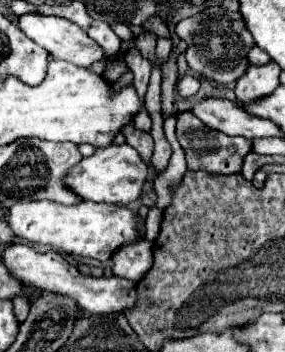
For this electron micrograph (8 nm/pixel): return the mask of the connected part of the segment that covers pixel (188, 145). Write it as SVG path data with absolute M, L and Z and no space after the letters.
M183 112L177 116L177 140L187 156L189 170L205 170L211 174L237 174L241 172L243 158L253 150L253 142L247 138L231 138L209 126L205 126L195 114Z

